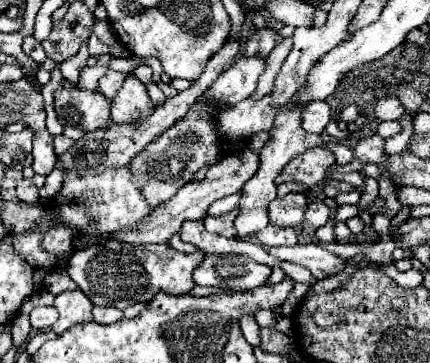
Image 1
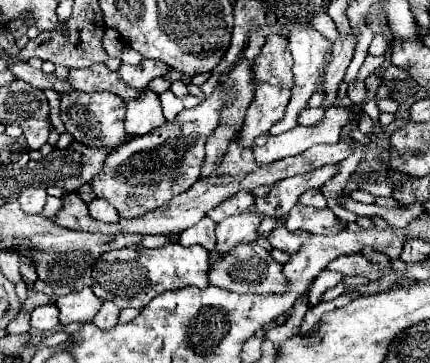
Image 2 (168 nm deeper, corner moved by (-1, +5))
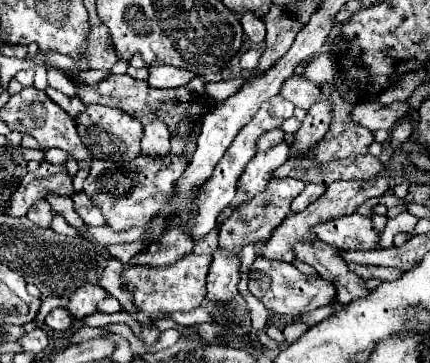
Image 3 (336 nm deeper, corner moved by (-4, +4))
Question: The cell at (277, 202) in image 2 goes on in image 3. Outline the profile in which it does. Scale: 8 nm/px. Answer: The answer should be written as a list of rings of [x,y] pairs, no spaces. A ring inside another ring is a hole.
[[[270,179],[268,187],[262,193],[248,199],[248,203],[240,205],[230,215],[230,219],[220,227],[218,249],[228,251],[230,255],[238,255],[244,245],[256,243],[256,241],[266,241],[268,235],[272,235],[272,231],[276,229],[276,223],[280,223],[280,219],[284,219],[284,215],[290,213],[290,203],[302,189],[304,189],[304,183],[298,179]]]

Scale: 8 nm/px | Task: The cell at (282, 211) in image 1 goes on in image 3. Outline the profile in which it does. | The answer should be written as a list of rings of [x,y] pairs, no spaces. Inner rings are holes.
[[[360,213],[346,215],[332,223],[320,223],[316,235],[320,235],[320,241],[340,251],[370,251],[376,249],[380,241],[380,233],[376,233],[372,219]]]

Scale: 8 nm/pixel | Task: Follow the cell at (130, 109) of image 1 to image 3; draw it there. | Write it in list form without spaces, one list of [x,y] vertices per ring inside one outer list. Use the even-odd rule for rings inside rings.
[[[160,119],[144,125],[142,153],[148,157],[164,157],[170,153],[170,131]]]

